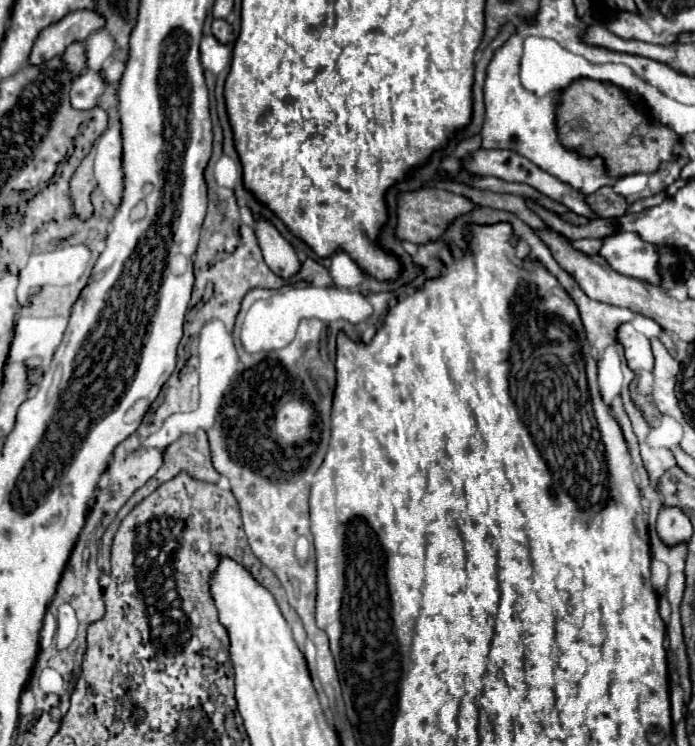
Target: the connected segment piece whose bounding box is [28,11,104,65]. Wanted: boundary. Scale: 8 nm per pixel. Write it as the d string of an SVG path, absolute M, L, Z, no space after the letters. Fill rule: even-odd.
M74 11L54 25L56 27L46 27L40 31L28 55L28 65L42 65L60 55L70 43L86 41L90 33L104 27L104 19L96 11Z

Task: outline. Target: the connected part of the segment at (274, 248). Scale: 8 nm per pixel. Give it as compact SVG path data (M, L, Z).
M256 217L254 219L254 233L256 233L258 245L262 249L262 255L268 263L268 267L276 275L280 275L282 279L288 279L300 269L300 261L296 257L296 251L280 235L280 231L274 227L272 221L268 221L266 217Z

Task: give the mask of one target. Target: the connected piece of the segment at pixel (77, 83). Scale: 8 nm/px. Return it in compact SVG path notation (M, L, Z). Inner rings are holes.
M86 71L82 75L78 75L72 83L70 89L70 103L76 109L92 109L96 107L96 97L102 93L104 89L104 79L100 73L94 71Z

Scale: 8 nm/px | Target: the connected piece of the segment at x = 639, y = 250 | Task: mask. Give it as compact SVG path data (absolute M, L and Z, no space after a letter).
M612 233L602 237L600 255L608 259L608 265L628 277L658 283L658 255L652 243L642 241L636 233Z

